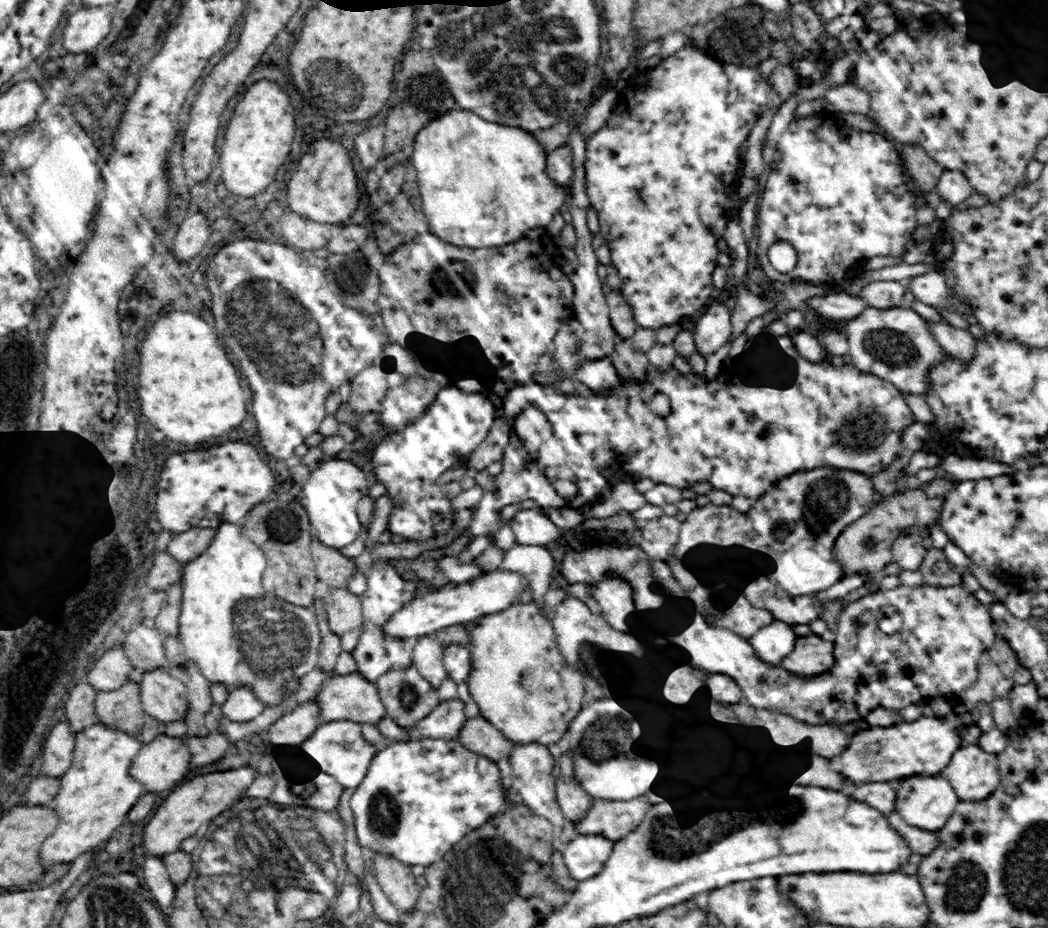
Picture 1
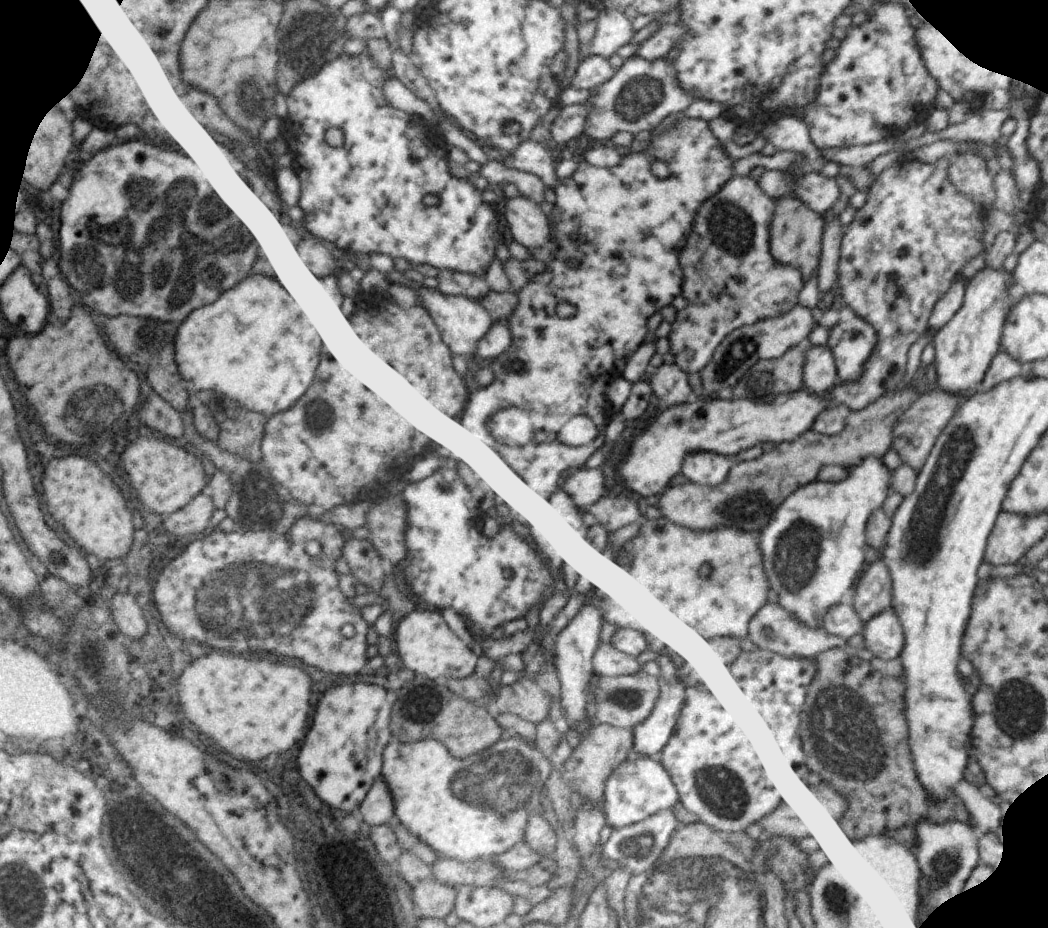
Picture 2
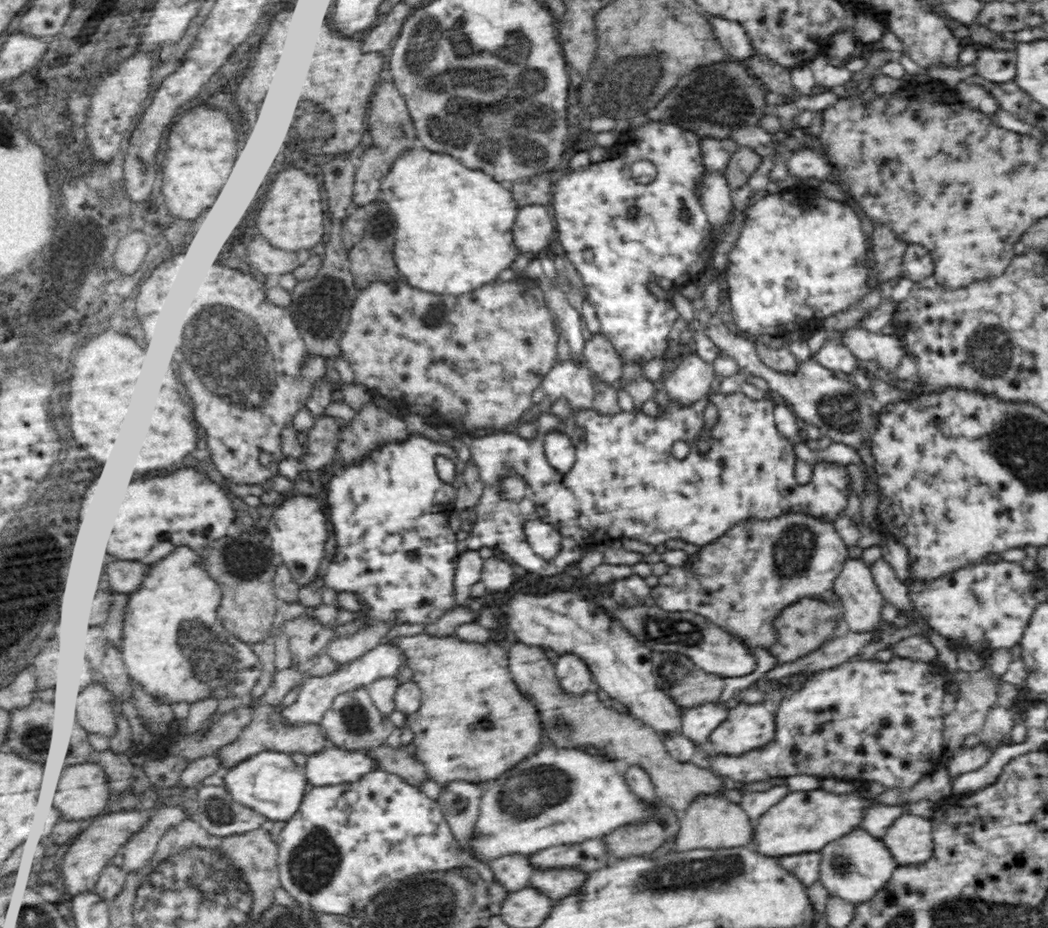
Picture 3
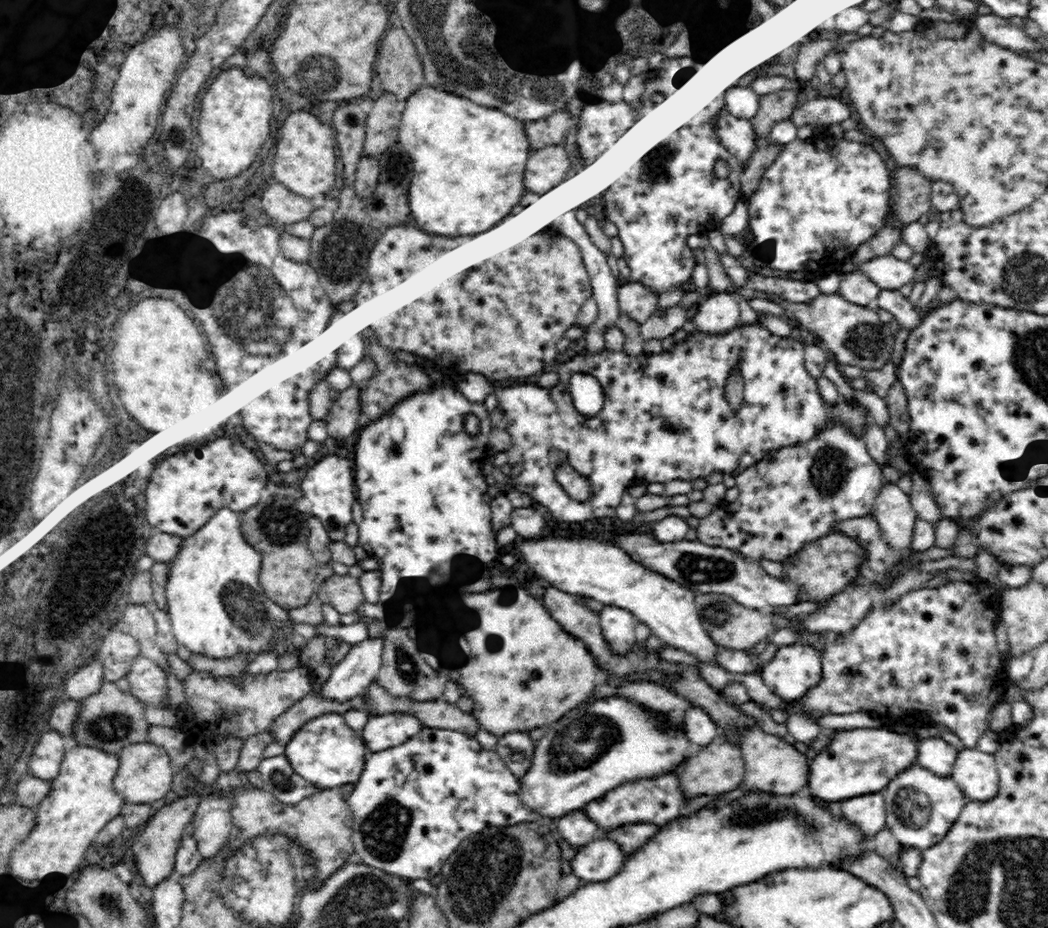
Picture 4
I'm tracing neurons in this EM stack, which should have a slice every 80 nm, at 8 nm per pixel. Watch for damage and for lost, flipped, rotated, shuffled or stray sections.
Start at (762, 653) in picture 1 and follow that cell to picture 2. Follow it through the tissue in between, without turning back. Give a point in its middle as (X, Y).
(820, 372)

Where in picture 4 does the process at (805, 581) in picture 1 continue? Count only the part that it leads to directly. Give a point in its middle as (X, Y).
(783, 504)

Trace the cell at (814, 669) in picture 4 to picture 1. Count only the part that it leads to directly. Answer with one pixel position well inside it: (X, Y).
(813, 656)

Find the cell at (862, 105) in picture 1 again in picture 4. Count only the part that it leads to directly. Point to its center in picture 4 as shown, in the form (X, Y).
(826, 112)

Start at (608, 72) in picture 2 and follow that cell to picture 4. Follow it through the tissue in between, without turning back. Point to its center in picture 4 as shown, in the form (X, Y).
(858, 289)

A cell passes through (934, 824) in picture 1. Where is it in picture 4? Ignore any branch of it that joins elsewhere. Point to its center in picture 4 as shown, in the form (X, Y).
(921, 807)

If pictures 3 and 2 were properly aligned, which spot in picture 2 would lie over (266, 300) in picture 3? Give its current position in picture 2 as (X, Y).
(217, 542)

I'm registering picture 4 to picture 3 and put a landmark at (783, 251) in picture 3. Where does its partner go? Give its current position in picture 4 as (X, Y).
(814, 194)

